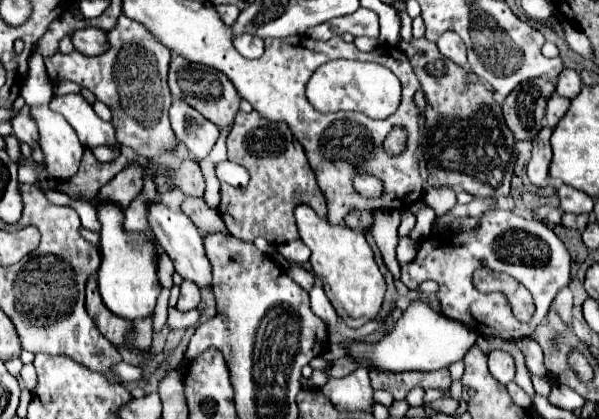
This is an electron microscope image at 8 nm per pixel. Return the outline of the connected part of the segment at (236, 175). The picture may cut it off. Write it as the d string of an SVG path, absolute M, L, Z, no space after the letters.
M221 162L221 164L217 164L215 174L217 174L217 178L221 182L227 182L227 184L239 186L239 188L243 188L245 182L249 182L249 176L247 176L245 168L241 168L241 166L233 164L233 162Z

